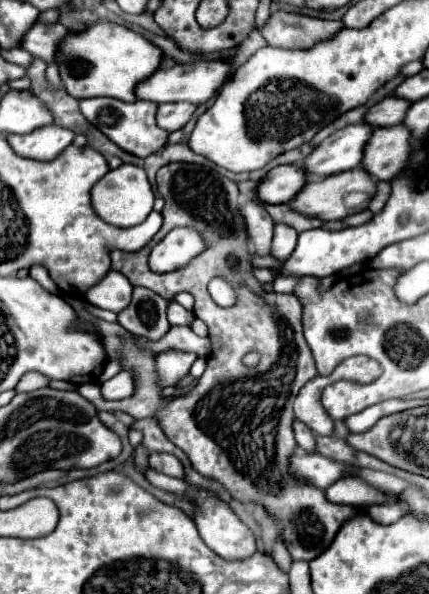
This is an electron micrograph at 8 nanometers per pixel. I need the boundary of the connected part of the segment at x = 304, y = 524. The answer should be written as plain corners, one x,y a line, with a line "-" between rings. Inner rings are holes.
169,163
157,171
157,187
165,199
165,207
161,211
161,215
163,215
161,231
143,249
139,249
135,253
111,249
109,257
111,257
113,269
123,273
131,281
133,287
147,287
151,291
157,291
163,299
173,299
179,291
187,291
195,297
195,317
199,317
201,321
207,323
209,339
211,339
211,355
207,357
207,369
201,375
199,385
187,397
171,399
171,401
163,399
161,387
155,385
155,379
159,379
159,375
155,371
153,351
145,351
145,347
141,347
137,343
137,339
133,339
133,335
129,335
123,327
119,327
119,323
107,323
103,319
93,317
81,299
63,295
63,299
77,313
77,319
79,319
77,327
93,331
105,347
107,361
121,359
121,367
125,371
131,371
133,379
135,379
135,393
123,401
105,400
100,392
100,384
96,384
96,382
82,384
77,391
95,405
97,411
111,411
111,413
123,411
123,413
131,415
133,419
147,419
147,417
155,419
159,423
159,427
163,429
163,433
167,435
167,439
171,439
171,443
175,443
179,449
183,449
183,453
189,457
189,461
197,473
221,483
229,491
229,495
241,503
263,505
265,511
275,519
275,525
281,533
283,543
287,545
289,555
293,559
311,561
331,545
331,541
337,535
343,521
351,519
357,513
357,509
331,503
325,497
323,489
315,487
313,483
293,477
289,471
289,459
297,449
297,441
293,437
293,401
295,401
299,389
309,379
315,377
315,365
309,363
309,345
307,345
307,341
303,337
303,329
301,329
301,303
293,293
289,293
289,295
265,293
261,289
261,283
251,275
247,231
245,231
245,223
243,223
243,217
239,211
239,201
237,201
239,189
231,179
223,177
221,173
217,173
209,167
191,165
191,163
-
175,227
199,229
205,235
209,247
205,253
201,253
197,259
193,259
185,269
157,275
147,267
149,251
157,241
161,241
-
213,277
223,277
237,287
239,303
235,307
225,309
225,307
215,305
215,301
211,299
211,295
207,291
207,283
-
249,351
261,353
261,363
255,369
249,369
241,363
243,355

